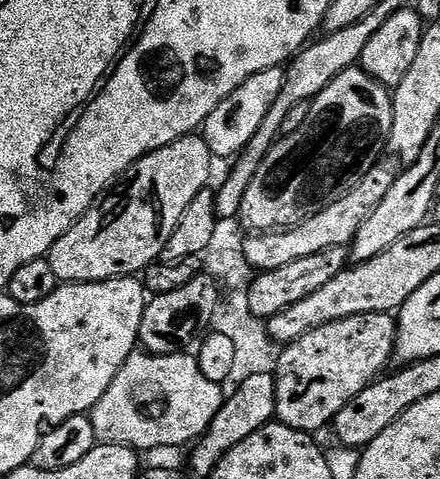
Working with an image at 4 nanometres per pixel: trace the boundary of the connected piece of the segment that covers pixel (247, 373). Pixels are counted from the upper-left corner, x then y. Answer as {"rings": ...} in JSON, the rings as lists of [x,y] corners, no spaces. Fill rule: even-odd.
{"rings":[[[236,217],[218,219],[214,235],[200,255],[208,273],[214,279],[221,280],[225,291],[221,303],[215,306],[210,324],[210,329],[213,332],[225,334],[228,338],[231,338],[234,345],[233,367],[228,373],[228,377],[220,384],[225,399],[231,398],[252,375],[275,374],[282,349],[282,345],[277,344],[270,337],[268,327],[253,319],[249,308],[246,306],[245,298],[239,295],[248,289],[253,277],[253,269],[247,262],[246,255],[243,254],[244,237],[245,230]],[[231,292],[238,292],[238,296],[234,296]]]}

